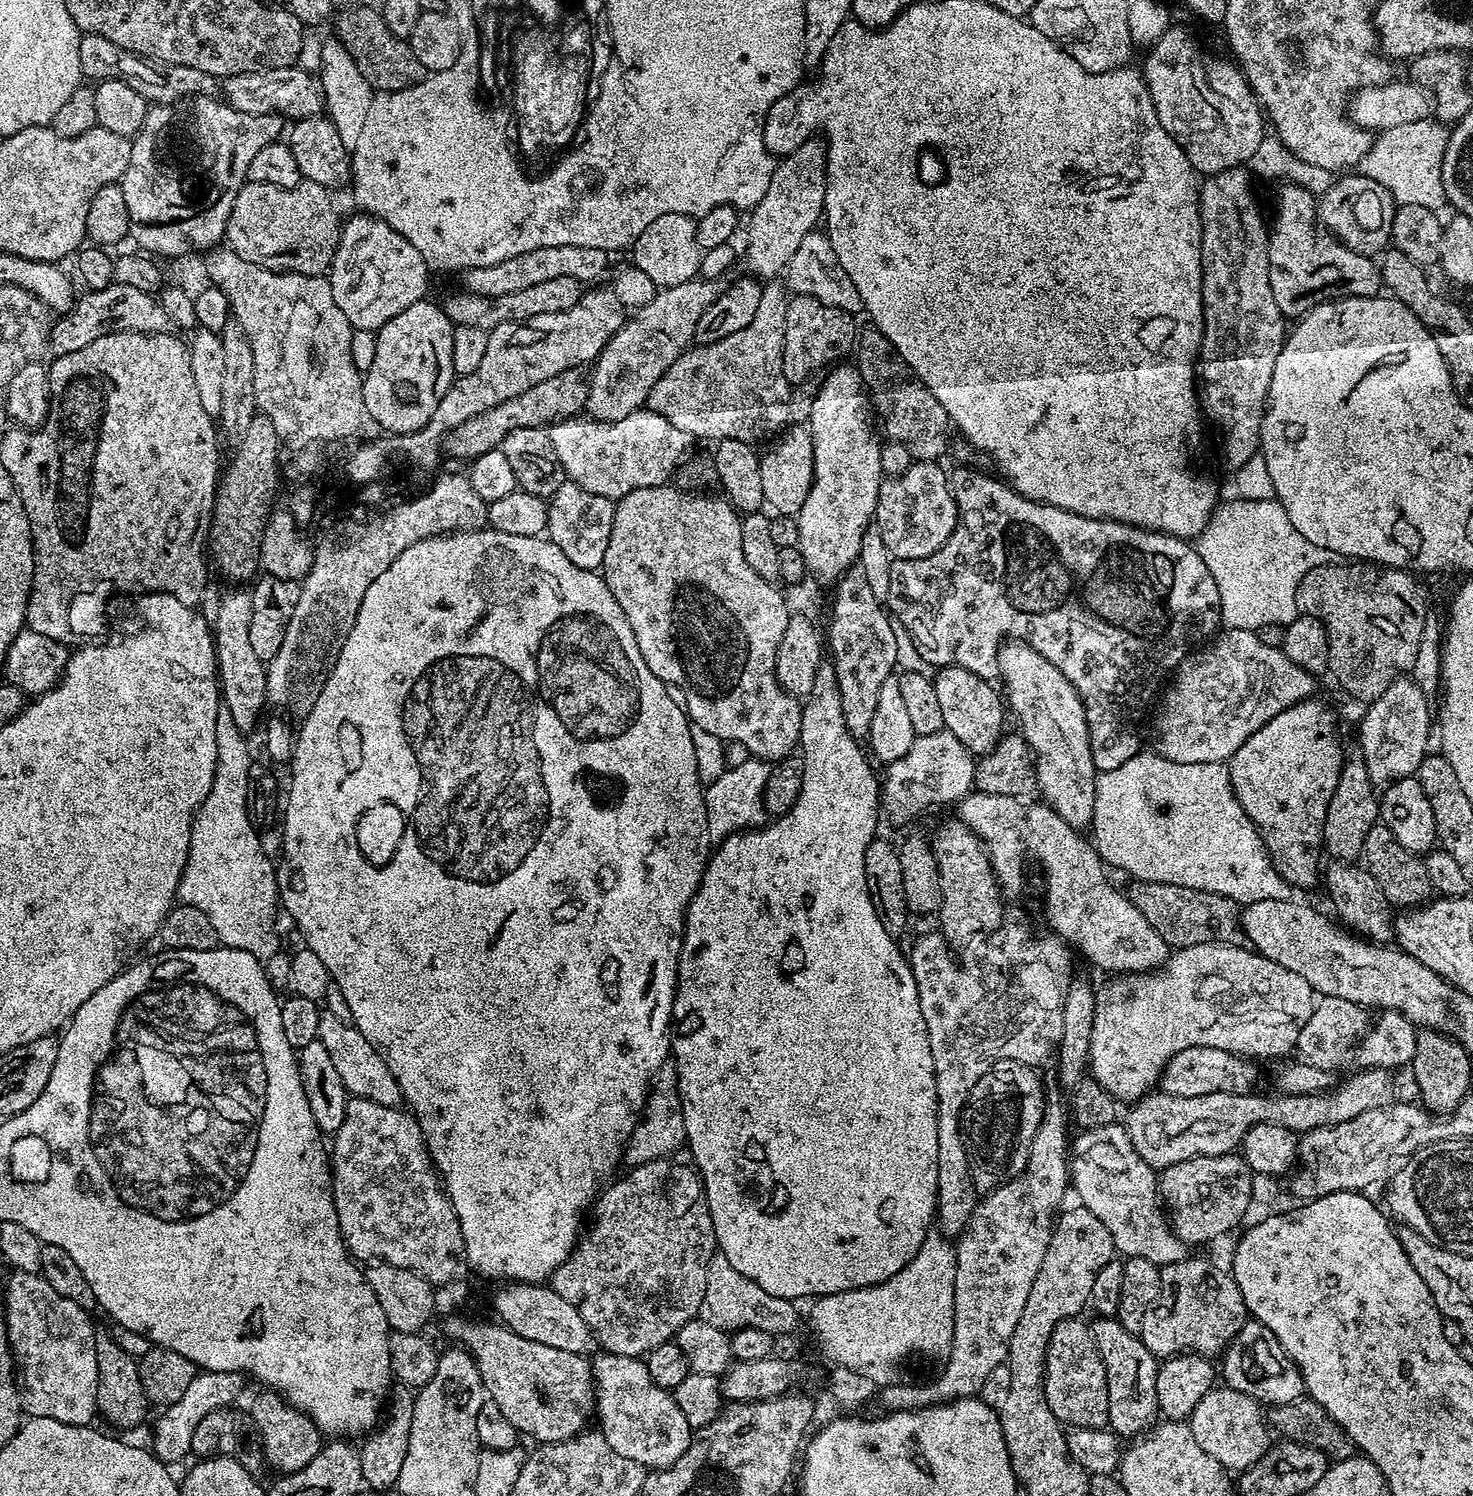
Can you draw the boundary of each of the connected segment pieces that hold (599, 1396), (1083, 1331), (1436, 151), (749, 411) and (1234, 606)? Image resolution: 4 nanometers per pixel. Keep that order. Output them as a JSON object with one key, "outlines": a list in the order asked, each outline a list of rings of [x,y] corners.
{"outlines":[[[[600,1354],[591,1361],[592,1379],[596,1386],[595,1415],[600,1416],[599,1431],[603,1432],[606,1442],[622,1458],[630,1458],[630,1462],[638,1462],[646,1470],[669,1468],[682,1454],[686,1454],[686,1446],[690,1446],[694,1430],[686,1422],[686,1414],[678,1410],[675,1395],[669,1389],[658,1386],[650,1378],[647,1363],[639,1356],[614,1356]]],[[[1073,1318],[1058,1322],[1054,1334],[1050,1334],[1050,1346],[1046,1350],[1044,1363],[1044,1389],[1046,1402],[1050,1410],[1068,1428],[1103,1428],[1108,1423],[1110,1414],[1110,1398],[1106,1386],[1106,1366],[1102,1362],[1102,1354],[1098,1354],[1098,1346],[1092,1337],[1091,1327],[1083,1324],[1083,1319]]],[[[1435,118],[1385,128],[1373,139],[1368,153],[1360,159],[1359,175],[1374,178],[1374,182],[1386,186],[1397,205],[1409,204],[1440,210],[1446,204],[1442,160],[1446,154],[1449,133],[1449,129]]],[[[768,282],[763,285],[762,299],[758,301],[758,310],[750,326],[718,340],[701,343],[701,348],[692,346],[685,350],[650,390],[646,403],[647,411],[656,412],[666,418],[689,438],[696,439],[697,436],[700,440],[712,440],[711,442],[741,440],[752,444],[771,432],[779,433],[789,423],[793,385],[789,384],[786,378],[782,362],[790,292],[783,283],[776,283],[780,282]]],[[[1232,498],[1215,509],[1207,525],[1194,542],[1196,552],[1206,563],[1206,568],[1218,585],[1221,625],[1225,629],[1250,629],[1256,631],[1266,625],[1285,625],[1294,622],[1298,615],[1296,595],[1298,586],[1310,570],[1333,563],[1334,554],[1322,546],[1314,546],[1310,538],[1302,538],[1294,530],[1294,522],[1276,499],[1241,500]]]]}

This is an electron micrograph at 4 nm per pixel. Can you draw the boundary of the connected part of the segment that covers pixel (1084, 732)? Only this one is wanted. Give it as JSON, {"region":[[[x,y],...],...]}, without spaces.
{"region":[[[1005,642],[998,649],[999,677],[1003,680],[1006,704],[1020,723],[1019,735],[1024,737],[1036,757],[1036,784],[1043,803],[1073,826],[1091,825],[1096,797],[1096,763],[1091,752],[1083,699],[1070,683],[1050,663],[1028,644]]]}

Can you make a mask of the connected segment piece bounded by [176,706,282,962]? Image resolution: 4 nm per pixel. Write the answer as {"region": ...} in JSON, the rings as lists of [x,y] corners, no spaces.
{"region":[[[221,706],[216,723],[218,738],[218,762],[214,774],[214,786],[210,786],[210,794],[205,798],[199,812],[193,818],[192,837],[190,838],[190,854],[176,891],[179,903],[198,906],[206,918],[210,918],[214,930],[218,930],[220,944],[225,948],[237,948],[254,954],[261,962],[270,959],[281,951],[280,940],[272,933],[276,924],[276,908],[278,912],[278,893],[276,891],[276,869],[274,860],[264,853],[260,845],[257,825],[252,822],[248,812],[248,776],[252,773],[254,761],[248,753],[246,734],[234,724],[230,710]]]}

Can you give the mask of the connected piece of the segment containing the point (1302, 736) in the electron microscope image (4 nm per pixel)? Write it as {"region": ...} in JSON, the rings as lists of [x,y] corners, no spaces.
{"region":[[[1309,698],[1282,710],[1266,726],[1262,726],[1227,761],[1228,777],[1234,794],[1254,822],[1254,826],[1264,839],[1272,865],[1288,881],[1293,889],[1312,888],[1316,884],[1316,871],[1320,868],[1321,840],[1324,835],[1324,819],[1330,798],[1340,781],[1340,769],[1346,763],[1344,744],[1340,741],[1340,728],[1336,716],[1317,698]]]}

